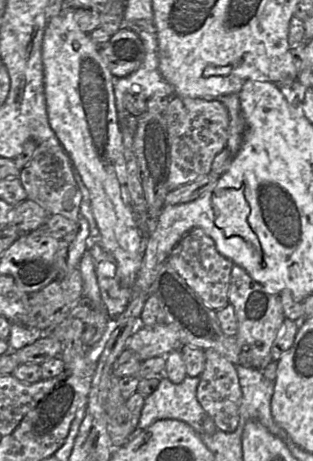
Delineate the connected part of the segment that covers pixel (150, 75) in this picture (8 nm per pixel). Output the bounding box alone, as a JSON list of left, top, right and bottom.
[114,16,175,130]

